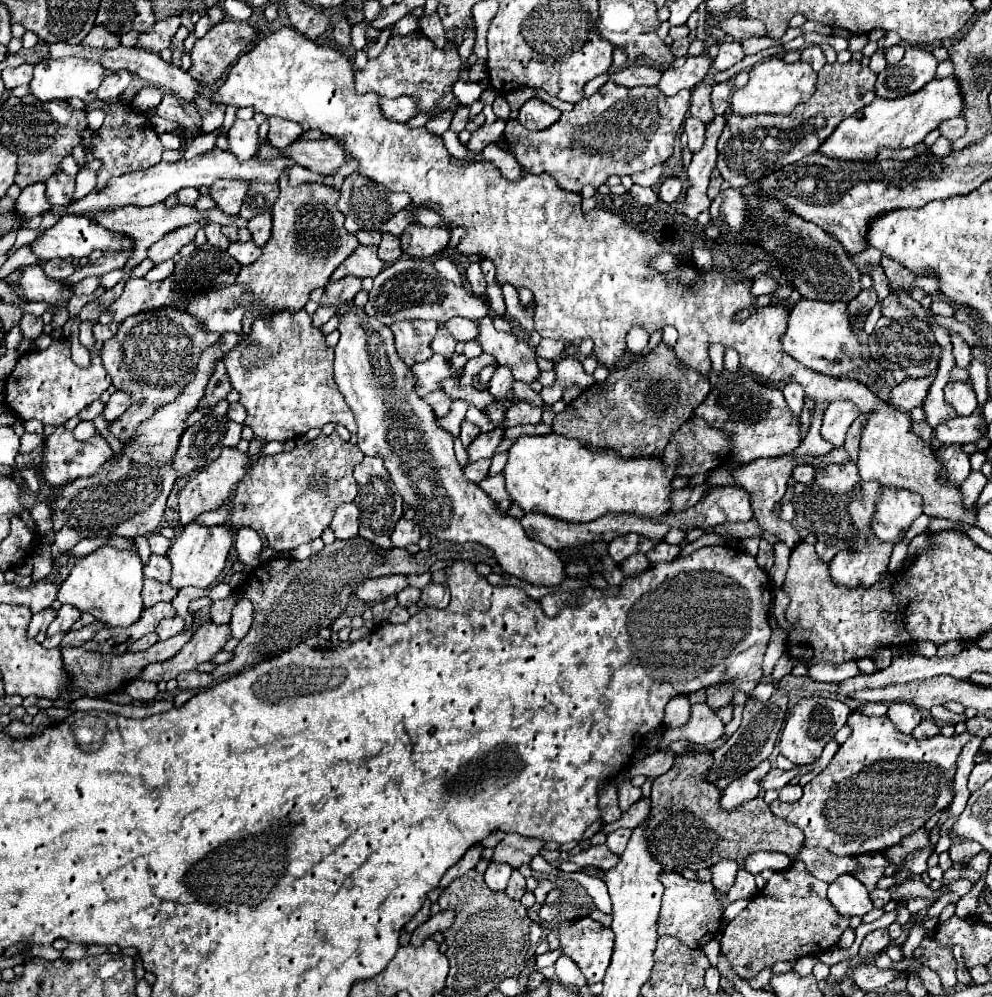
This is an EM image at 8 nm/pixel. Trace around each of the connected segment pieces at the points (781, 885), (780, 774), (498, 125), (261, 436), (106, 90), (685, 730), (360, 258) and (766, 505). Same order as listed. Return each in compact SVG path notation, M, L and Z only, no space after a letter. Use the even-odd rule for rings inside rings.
M793 861L789 869L773 873L749 905L725 925L721 953L741 979L751 979L777 961L797 961L803 955L829 951L847 927L849 919L841 917L827 899L827 883L809 875L801 861Z
M773 767L773 769L763 777L761 785L763 785L765 791L769 791L769 789L781 789L783 785L787 785L787 783L789 783L793 777L797 777L797 775L799 775L799 767L793 767L791 771L781 771L781 769Z
M497 119L493 125L483 125L483 127L475 129L473 135L471 135L471 139L469 139L469 143L467 143L465 147L467 147L469 151L473 151L473 153L479 153L479 151L483 151L489 143L493 143L495 137L501 137L503 131L505 131L505 121Z
M279 311L277 315L273 315L273 341L265 341L265 333L261 333L261 325L257 325L255 321L251 335L241 341L239 347L233 349L233 353L229 353L227 375L233 389L237 389L241 395L239 403L247 411L245 425L253 429L255 439L259 439L263 445L269 441L285 443L289 439L305 435L313 427L323 427L331 421L345 425L351 435L357 433L355 417L333 381L333 349L325 345L325 335L321 333L321 329L313 327L311 315L307 315L305 311Z
M127 71L107 75L105 81L101 83L101 87L97 89L97 99L105 101L105 99L111 99L111 97L119 97L127 89L129 83L131 83L131 75Z
M697 703L691 707L691 719L685 727L665 729L659 749L663 751L669 743L679 741L679 739L689 739L691 743L697 743L697 745L709 745L717 741L719 737L723 737L723 733L725 729L723 729L721 719L705 703Z
M359 245L343 265L339 265L339 269L333 271L331 279L343 279L347 275L353 275L353 277L377 277L377 273L381 273L381 269L385 267L385 263L377 257L377 247L365 247L365 245Z
M785 455L785 457L771 457L771 459L757 459L749 465L741 465L737 471L735 471L735 481L745 489L749 491L749 495L753 497L753 511L755 511L755 519L759 521L761 529L773 533L775 537L779 537L779 541L787 543L791 549L801 541L795 527L787 521L779 521L779 517L775 515L775 503L779 503L789 487L789 479L791 479L791 473L797 465L809 465L811 463L811 455L803 455L803 457L795 457L795 455Z

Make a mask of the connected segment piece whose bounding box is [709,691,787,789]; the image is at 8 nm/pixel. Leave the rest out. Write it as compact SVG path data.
M775 691L773 697L765 703L749 699L747 705L745 705L745 711L743 711L741 727L729 737L729 741L723 747L719 747L713 753L715 765L711 767L709 781L715 783L719 789L725 789L733 779L741 777L743 773L751 771L761 761L765 761L771 755L773 747L775 747L777 735L779 735L781 725L785 721L785 711L787 711L787 693L785 691Z

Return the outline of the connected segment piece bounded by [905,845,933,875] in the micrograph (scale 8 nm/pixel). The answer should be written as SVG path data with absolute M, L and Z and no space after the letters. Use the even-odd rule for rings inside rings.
M927 845L925 849L921 849L921 853L917 853L917 857L913 857L913 861L909 861L909 865L905 865L905 871L923 875L927 871L927 859L933 853L933 845Z

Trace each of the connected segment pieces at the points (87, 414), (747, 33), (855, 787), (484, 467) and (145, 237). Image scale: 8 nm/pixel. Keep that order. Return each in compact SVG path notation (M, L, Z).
M95 401L95 403L91 403L89 407L85 407L81 413L79 413L79 417L81 419L95 419L97 415L101 415L103 413L103 407L105 407L105 403L101 403L101 401Z
M723 17L717 23L719 29L723 29L727 35L735 37L737 41L749 39L749 37L763 37L765 35L765 25L757 19L749 19L749 17Z
M859 711L851 713L847 725L853 729L851 737L839 747L829 767L805 785L803 797L795 803L783 803L775 799L769 807L773 815L799 825L805 835L805 847L825 847L835 855L857 857L863 853L879 853L889 849L909 833L915 833L931 815L945 811L951 805L955 797L953 775L957 769L957 757L965 743L969 743L975 735L965 731L953 737L935 735L917 741L913 735L899 733L885 715L867 717Z
M481 459L481 461L475 461L475 463L469 463L465 467L465 477L473 483L481 483L487 473L489 473L489 467L491 467L491 459Z
M157 203L157 205L151 205L151 207L121 207L121 209L111 209L109 213L93 213L91 217L95 223L107 227L107 229L113 229L113 231L119 231L119 233L125 233L129 237L135 239L135 250L133 255L128 259L123 267L126 271L132 270L143 259L145 259L145 253L149 249L149 245L153 245L155 241L159 241L163 235L167 235L169 231L177 229L177 227L185 227L185 225L191 225L195 221L201 221L201 219L207 219L209 223L219 223L219 225L235 225L235 227L247 227L247 221L241 219L239 215L225 215L223 211L219 209L211 209L211 211L197 211L189 205L177 205L173 209L165 207L163 203Z

